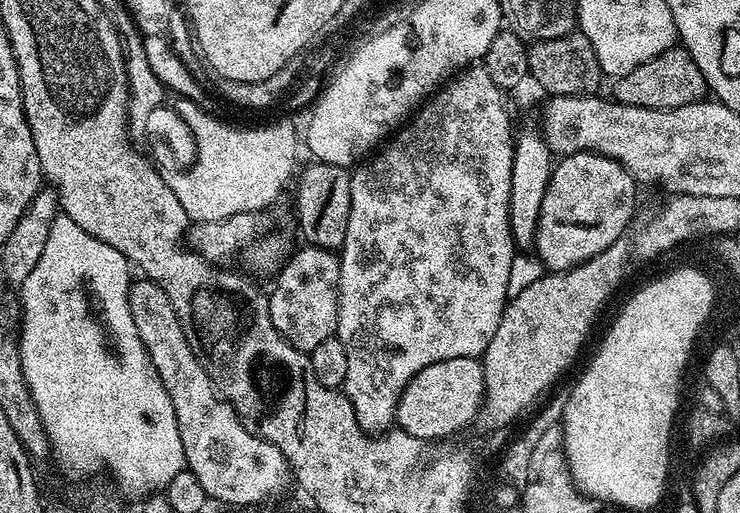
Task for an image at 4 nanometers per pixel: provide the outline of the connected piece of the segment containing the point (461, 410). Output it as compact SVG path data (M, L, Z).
M475 356L446 358L442 362L434 362L426 366L426 370L419 372L408 383L396 407L395 423L399 431L422 442L444 440L475 421L483 400L483 363Z

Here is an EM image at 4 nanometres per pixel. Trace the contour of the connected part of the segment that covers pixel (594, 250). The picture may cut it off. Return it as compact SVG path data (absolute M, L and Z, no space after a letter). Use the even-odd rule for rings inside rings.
M579 152L555 161L552 177L540 207L540 221L536 231L534 252L540 255L548 272L565 272L590 258L602 254L610 245L625 235L628 223L636 212L638 185L632 175L611 156L597 152Z

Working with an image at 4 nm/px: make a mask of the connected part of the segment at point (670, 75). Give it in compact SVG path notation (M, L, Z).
M683 46L667 48L662 54L650 58L650 62L642 62L642 66L634 66L630 74L615 77L611 95L616 103L626 106L646 108L677 108L687 104L697 104L709 95L710 89L702 70L698 70L698 62Z

